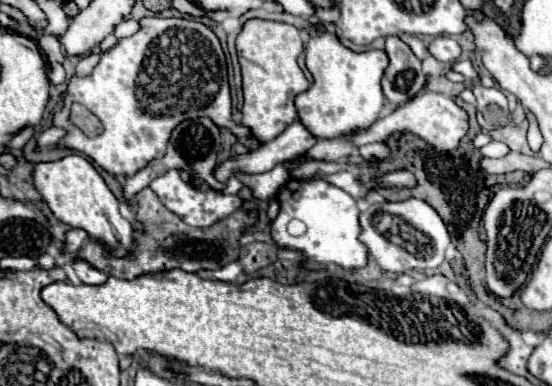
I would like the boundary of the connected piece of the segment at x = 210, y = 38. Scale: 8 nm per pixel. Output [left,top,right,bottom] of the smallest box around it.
[52,17,260,177]

